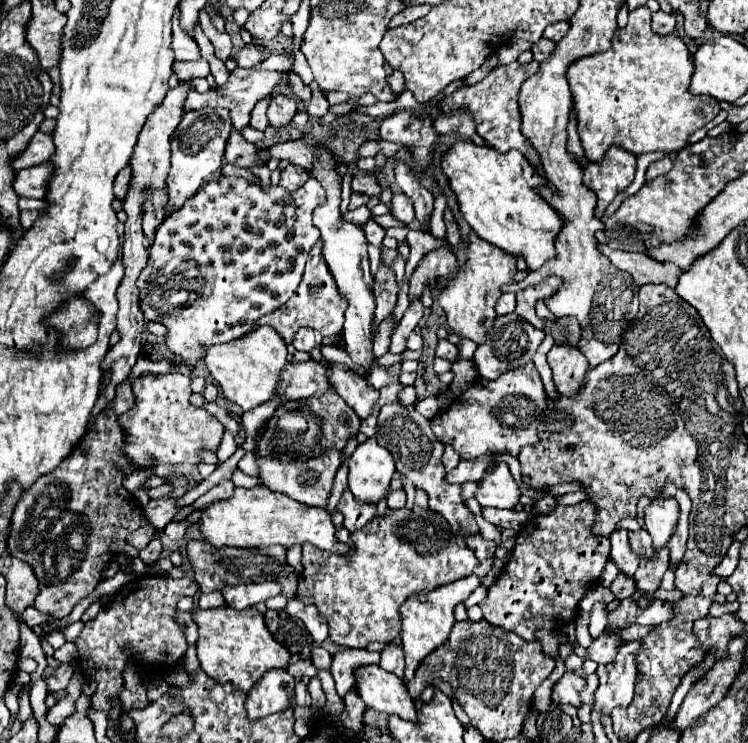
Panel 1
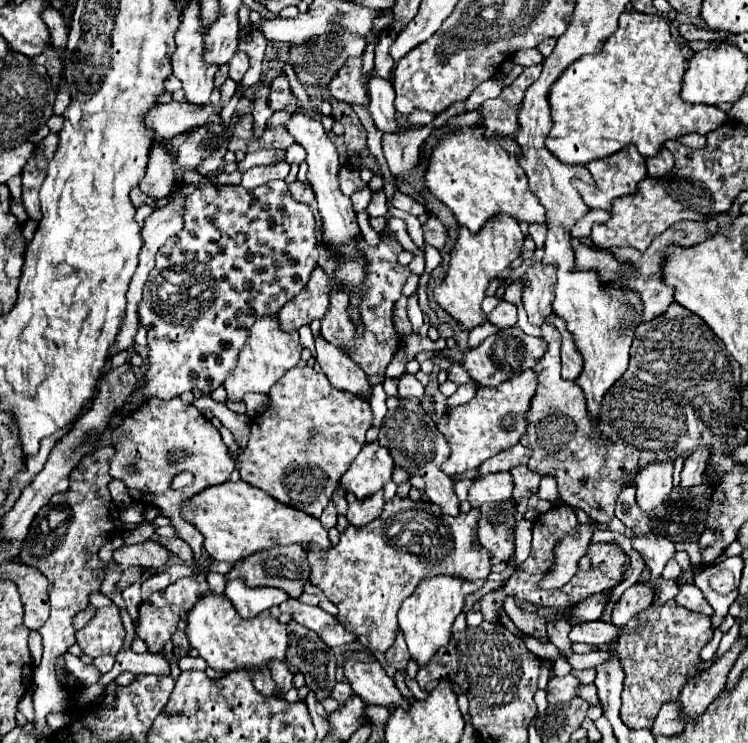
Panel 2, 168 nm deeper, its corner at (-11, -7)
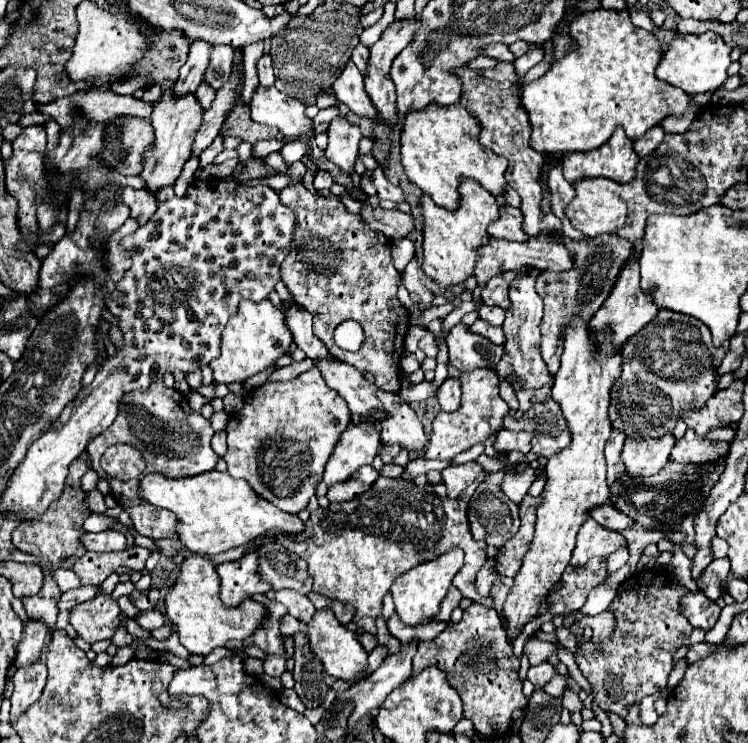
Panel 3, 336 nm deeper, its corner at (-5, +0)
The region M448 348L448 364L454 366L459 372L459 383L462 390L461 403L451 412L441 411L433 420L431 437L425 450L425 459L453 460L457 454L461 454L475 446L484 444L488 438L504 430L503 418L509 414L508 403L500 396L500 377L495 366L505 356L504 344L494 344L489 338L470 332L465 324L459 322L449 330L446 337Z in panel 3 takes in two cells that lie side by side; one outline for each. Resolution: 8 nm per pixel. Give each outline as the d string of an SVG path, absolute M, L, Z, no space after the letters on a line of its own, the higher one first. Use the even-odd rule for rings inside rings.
M462 322L449 330L446 347L448 364L459 372L469 372L476 368L494 369L506 354L504 344L494 344L482 334L470 332Z
M476 368L469 372L462 372L459 383L462 390L461 403L451 412L441 411L433 420L431 437L425 450L425 459L453 460L475 446L484 444L488 438L504 430L503 418L509 414L508 403L500 396L500 377L497 371L491 368Z

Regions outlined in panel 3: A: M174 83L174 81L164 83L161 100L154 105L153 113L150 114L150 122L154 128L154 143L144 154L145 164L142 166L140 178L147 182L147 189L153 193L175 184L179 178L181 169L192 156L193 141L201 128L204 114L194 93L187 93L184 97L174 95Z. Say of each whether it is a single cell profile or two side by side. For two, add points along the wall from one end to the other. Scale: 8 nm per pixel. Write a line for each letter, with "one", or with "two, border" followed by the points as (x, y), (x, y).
A: one

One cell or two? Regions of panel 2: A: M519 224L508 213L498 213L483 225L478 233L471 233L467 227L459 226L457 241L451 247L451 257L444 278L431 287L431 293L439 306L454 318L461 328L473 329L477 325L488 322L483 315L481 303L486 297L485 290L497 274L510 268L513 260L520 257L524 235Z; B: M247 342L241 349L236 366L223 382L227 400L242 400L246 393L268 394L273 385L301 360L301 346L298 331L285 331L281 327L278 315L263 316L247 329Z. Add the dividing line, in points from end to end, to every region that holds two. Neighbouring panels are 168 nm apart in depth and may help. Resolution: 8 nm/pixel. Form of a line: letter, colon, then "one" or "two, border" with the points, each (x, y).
A: one
B: one

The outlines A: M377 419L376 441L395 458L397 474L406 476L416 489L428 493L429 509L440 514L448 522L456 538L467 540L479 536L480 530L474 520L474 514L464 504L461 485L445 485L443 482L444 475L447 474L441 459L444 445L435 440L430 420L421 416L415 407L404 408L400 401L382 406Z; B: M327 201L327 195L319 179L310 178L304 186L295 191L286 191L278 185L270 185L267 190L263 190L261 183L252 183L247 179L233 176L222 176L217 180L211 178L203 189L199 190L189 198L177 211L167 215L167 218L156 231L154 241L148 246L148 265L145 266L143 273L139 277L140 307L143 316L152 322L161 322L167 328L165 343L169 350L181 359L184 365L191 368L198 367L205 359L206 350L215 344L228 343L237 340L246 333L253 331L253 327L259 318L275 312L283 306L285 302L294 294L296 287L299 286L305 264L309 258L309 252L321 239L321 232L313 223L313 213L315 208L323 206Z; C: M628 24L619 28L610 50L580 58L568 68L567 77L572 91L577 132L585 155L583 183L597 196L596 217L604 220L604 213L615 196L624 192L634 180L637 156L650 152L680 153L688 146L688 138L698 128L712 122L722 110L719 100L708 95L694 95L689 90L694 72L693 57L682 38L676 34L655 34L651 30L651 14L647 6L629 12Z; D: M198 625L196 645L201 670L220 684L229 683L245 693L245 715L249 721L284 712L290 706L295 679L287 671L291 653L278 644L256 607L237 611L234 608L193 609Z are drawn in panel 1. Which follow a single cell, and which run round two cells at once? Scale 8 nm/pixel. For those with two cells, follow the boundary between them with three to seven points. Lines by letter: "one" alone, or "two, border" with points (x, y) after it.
A: one
B: one
C: two, border (636, 156), (625, 149), (613, 146), (599, 161), (587, 160), (585, 162)
D: two, border (286, 669), (270, 669), (246, 695)

